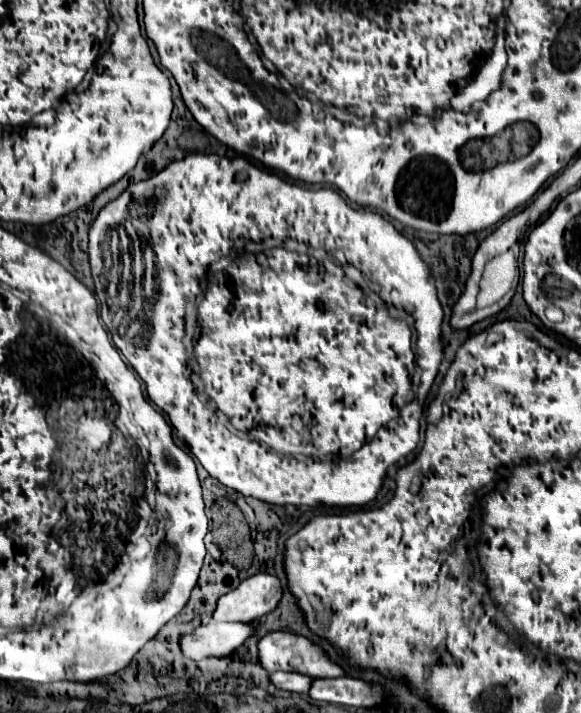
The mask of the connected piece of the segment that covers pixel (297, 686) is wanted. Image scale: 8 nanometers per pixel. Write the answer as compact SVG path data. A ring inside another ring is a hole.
M272 673L270 681L284 691L294 691L294 693L308 693L314 677L302 675L302 673Z

